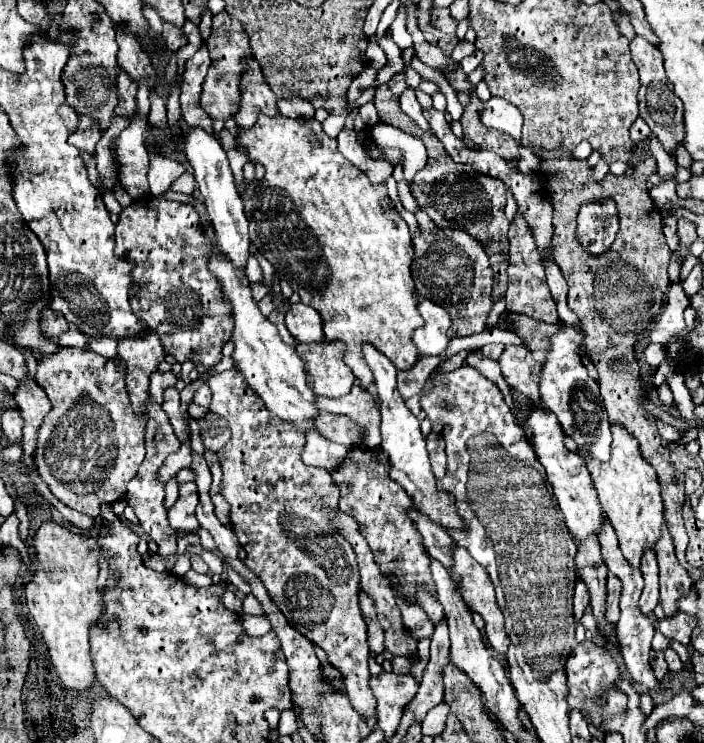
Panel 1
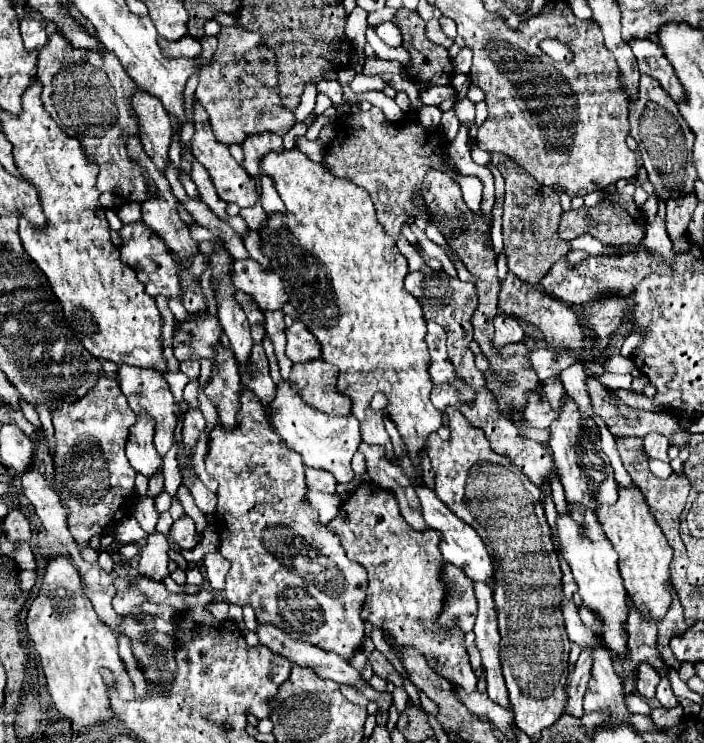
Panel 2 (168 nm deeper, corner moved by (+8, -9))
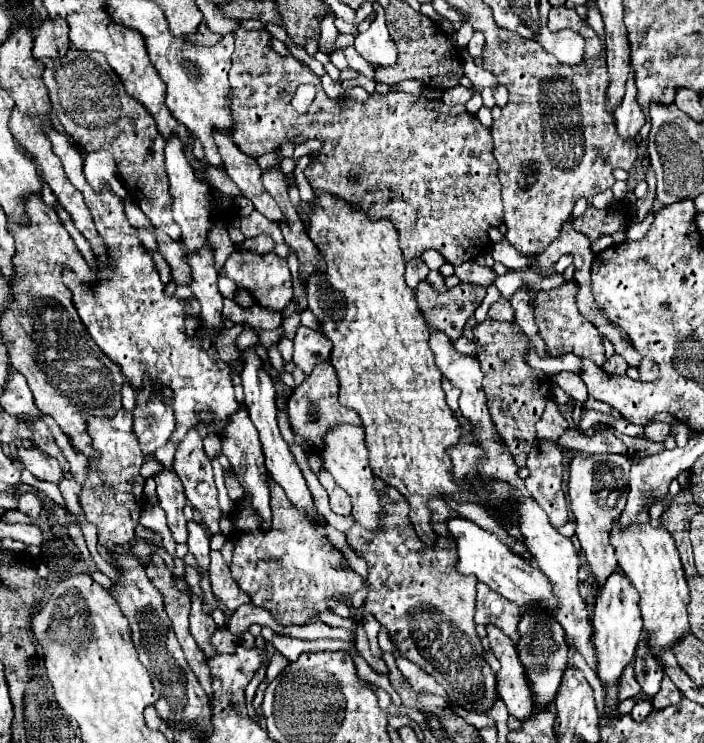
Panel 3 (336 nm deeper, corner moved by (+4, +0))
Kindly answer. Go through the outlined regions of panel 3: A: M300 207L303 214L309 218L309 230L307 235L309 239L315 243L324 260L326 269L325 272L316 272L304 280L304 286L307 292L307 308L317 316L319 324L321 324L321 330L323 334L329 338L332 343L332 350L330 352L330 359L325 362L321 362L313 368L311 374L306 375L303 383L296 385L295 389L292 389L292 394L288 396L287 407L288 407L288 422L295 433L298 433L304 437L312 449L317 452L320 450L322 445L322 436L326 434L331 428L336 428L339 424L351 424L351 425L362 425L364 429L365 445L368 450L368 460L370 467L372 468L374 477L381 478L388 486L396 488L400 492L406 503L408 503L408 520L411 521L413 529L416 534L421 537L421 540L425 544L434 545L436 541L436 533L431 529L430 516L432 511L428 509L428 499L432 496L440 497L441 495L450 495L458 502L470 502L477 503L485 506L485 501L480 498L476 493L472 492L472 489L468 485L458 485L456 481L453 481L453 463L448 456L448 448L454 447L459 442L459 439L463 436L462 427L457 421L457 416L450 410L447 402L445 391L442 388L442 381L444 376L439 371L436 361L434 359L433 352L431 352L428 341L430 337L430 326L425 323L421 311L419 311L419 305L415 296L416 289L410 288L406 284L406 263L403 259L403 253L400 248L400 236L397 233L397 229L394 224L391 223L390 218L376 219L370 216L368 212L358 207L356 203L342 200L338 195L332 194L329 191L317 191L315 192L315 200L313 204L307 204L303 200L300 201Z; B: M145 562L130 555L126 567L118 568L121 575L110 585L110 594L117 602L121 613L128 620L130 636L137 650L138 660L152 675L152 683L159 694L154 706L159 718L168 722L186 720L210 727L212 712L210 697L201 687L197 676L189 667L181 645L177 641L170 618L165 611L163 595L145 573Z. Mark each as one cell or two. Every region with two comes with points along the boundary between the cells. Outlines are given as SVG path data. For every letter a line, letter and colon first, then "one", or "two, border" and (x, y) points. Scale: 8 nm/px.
A: two, border (329, 360), (338, 381), (338, 401), (346, 407), (352, 408), (359, 416), (361, 423)
B: one

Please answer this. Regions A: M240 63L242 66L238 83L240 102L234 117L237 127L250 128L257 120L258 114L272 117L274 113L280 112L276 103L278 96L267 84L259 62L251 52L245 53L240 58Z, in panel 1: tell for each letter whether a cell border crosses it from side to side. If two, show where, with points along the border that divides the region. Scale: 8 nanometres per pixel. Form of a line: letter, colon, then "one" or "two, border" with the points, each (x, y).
A: one

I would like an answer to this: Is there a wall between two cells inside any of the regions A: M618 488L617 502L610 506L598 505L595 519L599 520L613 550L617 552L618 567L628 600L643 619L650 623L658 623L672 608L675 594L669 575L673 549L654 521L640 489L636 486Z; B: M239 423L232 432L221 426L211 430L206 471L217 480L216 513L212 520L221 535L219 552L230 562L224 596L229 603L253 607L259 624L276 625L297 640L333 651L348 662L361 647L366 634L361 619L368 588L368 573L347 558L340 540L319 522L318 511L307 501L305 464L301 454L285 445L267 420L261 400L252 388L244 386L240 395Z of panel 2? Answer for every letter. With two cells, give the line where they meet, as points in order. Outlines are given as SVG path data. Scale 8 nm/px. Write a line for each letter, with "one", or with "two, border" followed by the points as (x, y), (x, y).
A: one
B: one

